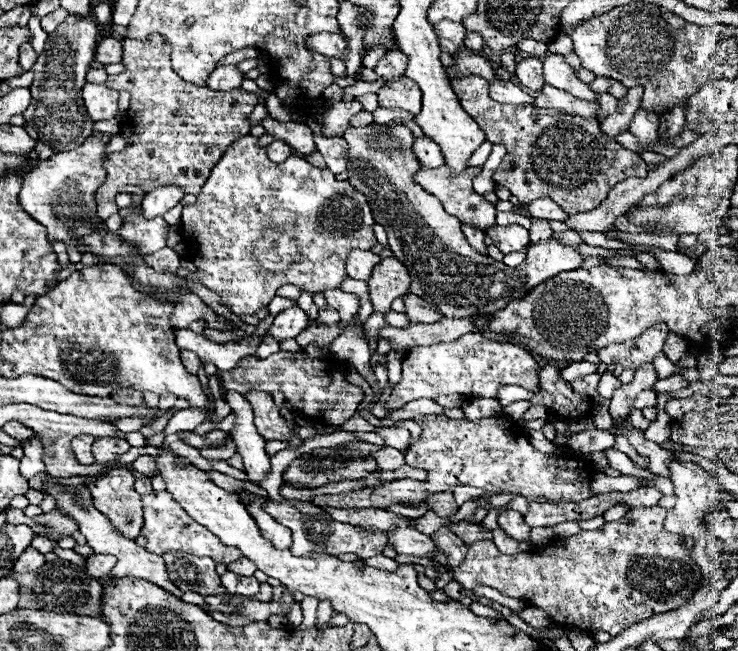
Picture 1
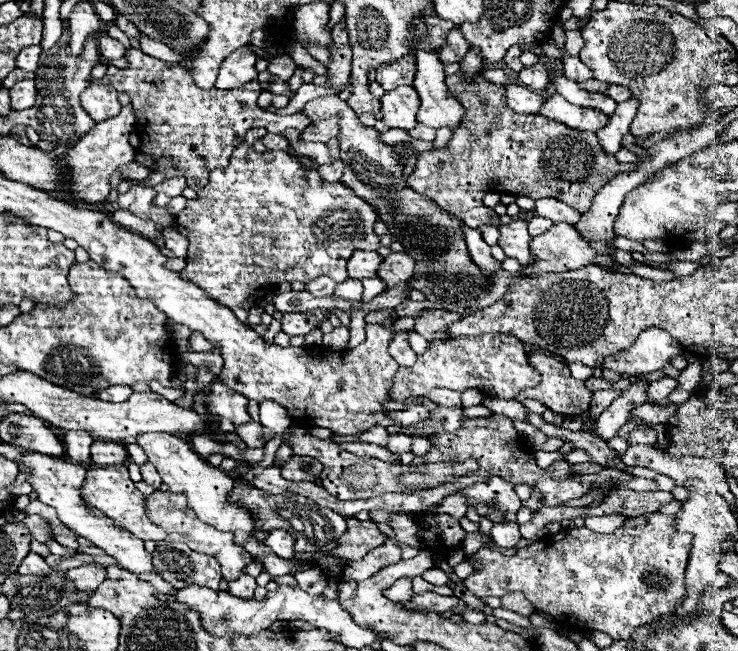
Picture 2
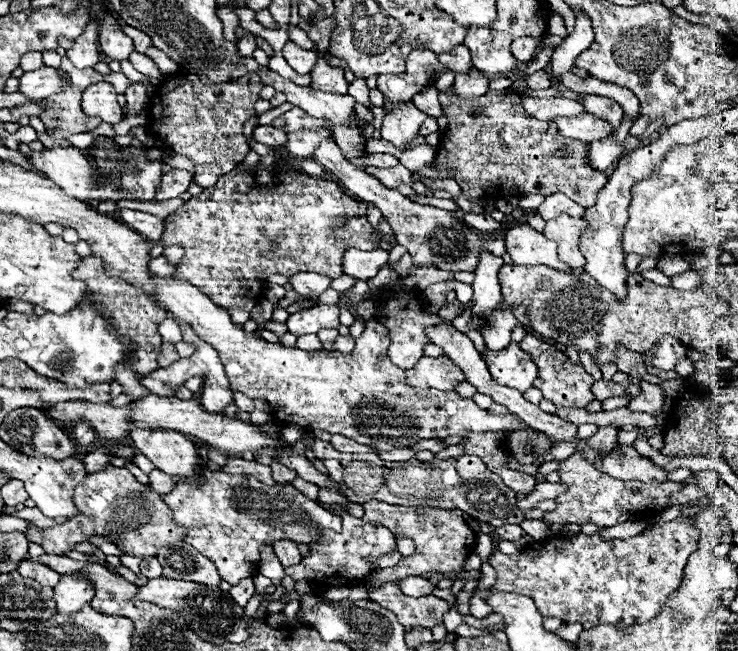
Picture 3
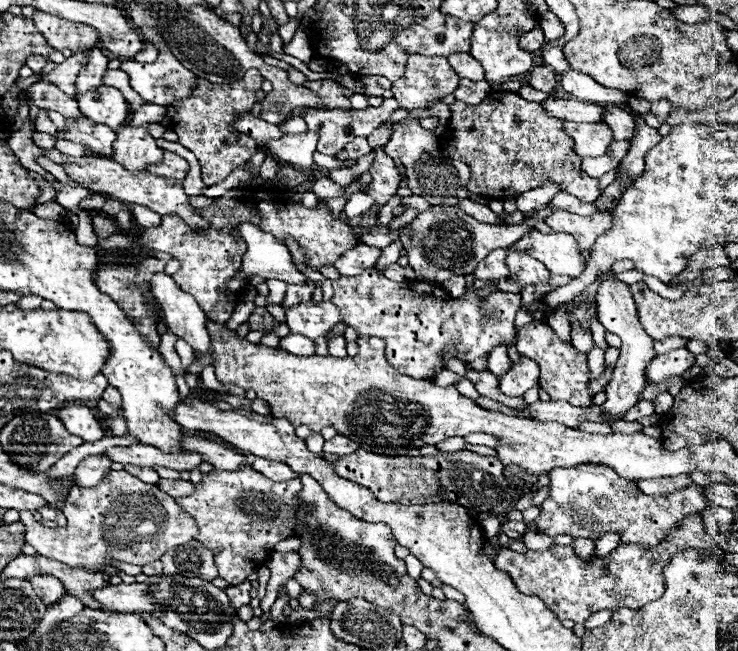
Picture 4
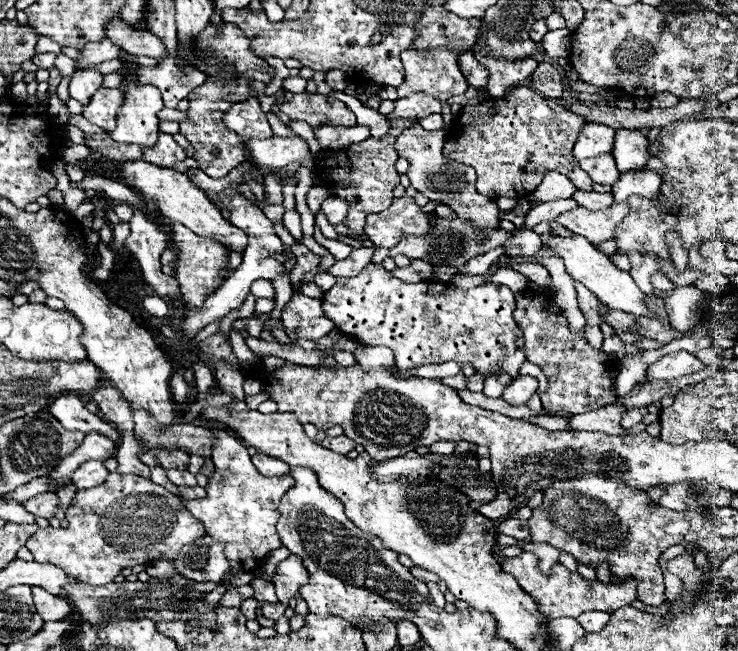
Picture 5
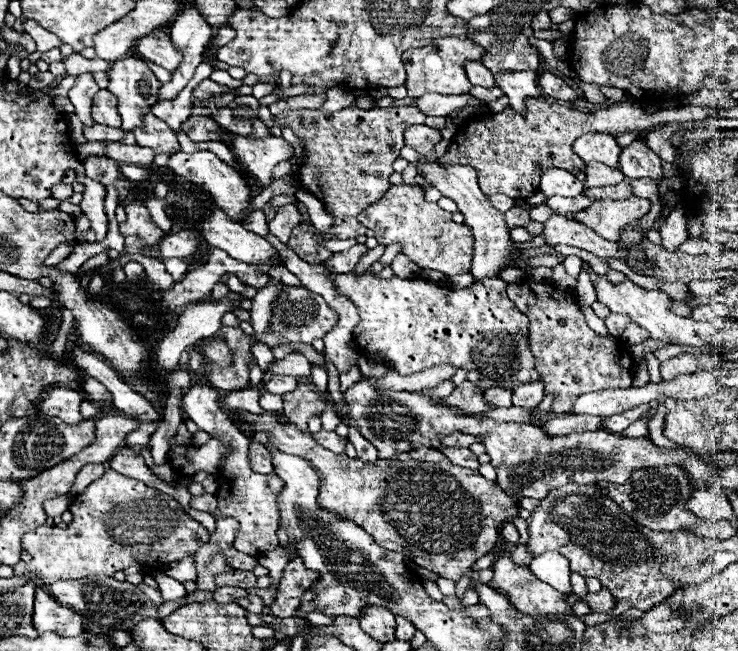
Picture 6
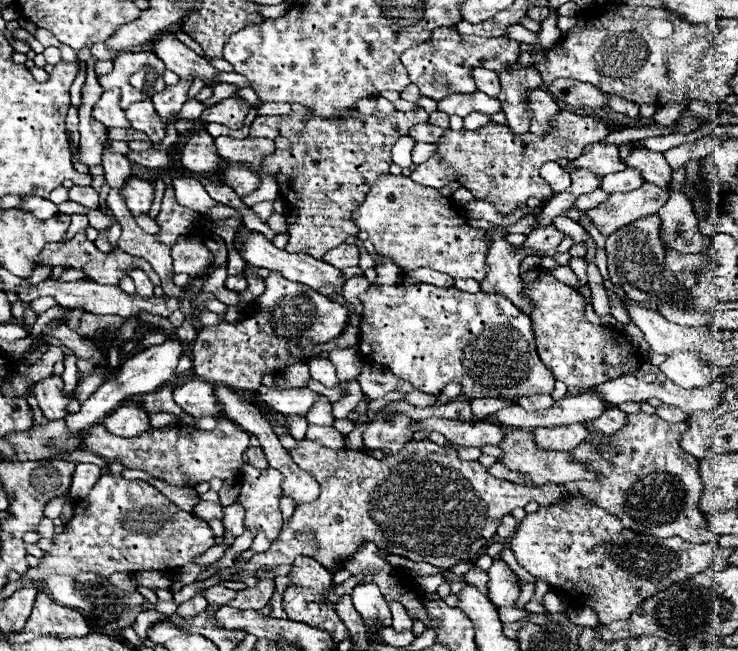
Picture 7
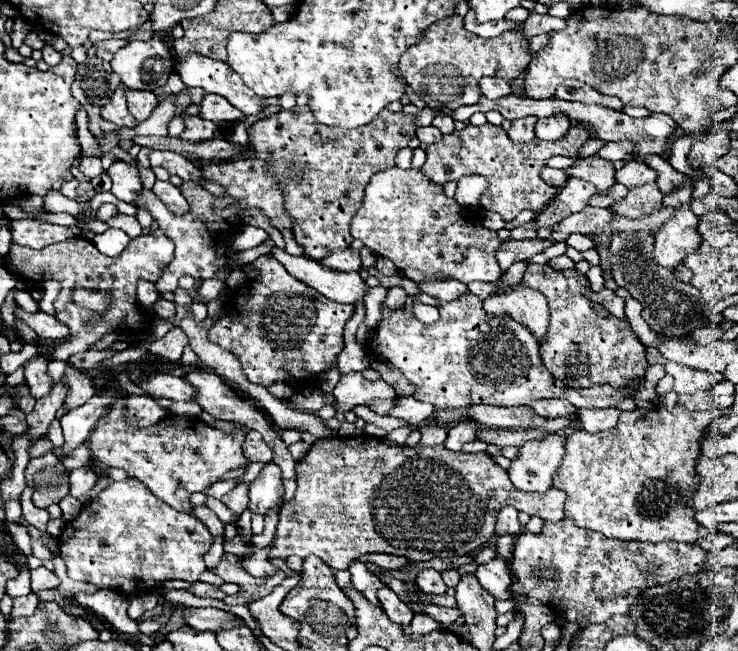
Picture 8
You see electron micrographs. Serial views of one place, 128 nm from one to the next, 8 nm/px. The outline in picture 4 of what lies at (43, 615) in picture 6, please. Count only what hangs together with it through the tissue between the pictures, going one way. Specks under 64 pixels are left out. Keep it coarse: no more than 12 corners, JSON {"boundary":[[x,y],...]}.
{"boundary":[[32,574],[28,580],[44,604],[56,602],[62,582],[50,574]]}

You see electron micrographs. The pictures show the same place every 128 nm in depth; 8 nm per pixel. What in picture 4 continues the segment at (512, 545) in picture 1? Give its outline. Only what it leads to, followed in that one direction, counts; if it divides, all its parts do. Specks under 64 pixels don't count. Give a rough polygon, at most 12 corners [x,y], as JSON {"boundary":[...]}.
{"boundary":[[506,520],[502,534],[522,540],[528,530],[524,522]]}

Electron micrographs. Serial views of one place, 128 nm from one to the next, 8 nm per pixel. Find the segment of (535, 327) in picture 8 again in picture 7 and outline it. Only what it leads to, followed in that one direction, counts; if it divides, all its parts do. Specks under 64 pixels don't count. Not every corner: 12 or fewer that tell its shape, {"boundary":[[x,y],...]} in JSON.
{"boundary":[[488,230],[484,292],[506,296],[530,314],[522,294],[520,262],[534,252]]}

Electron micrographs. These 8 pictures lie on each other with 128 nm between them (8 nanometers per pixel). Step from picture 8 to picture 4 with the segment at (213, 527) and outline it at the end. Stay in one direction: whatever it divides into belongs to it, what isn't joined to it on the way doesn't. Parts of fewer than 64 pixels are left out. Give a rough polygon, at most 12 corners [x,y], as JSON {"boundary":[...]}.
{"boundary":[[166,480],[156,484],[162,492],[184,496],[194,492],[188,480]]}

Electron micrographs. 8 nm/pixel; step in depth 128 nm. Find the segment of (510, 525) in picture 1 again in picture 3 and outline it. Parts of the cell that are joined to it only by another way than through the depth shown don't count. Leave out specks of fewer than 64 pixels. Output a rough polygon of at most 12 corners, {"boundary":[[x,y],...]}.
{"boundary":[[312,440],[350,502],[460,508],[520,524],[516,494],[476,456],[384,462]]}

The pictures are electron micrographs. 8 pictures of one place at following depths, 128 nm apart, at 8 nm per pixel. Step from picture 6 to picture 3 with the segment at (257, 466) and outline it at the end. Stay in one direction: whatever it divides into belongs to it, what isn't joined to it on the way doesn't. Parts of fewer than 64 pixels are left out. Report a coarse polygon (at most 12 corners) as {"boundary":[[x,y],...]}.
{"boundary":[[274,462],[272,476],[276,482],[292,482],[298,474],[280,462]]}

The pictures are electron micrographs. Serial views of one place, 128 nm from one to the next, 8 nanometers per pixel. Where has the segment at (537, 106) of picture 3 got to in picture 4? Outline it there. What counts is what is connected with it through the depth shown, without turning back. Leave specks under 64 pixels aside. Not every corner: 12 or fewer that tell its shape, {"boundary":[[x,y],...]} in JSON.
{"boundary":[[548,98],[548,116],[570,122],[602,122],[602,108],[590,102]]}

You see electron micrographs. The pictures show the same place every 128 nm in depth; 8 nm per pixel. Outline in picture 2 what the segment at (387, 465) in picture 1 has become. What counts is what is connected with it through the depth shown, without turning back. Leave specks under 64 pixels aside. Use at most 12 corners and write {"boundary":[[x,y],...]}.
{"boundary":[[344,442],[344,450],[362,456],[398,464],[400,456],[378,444]]}

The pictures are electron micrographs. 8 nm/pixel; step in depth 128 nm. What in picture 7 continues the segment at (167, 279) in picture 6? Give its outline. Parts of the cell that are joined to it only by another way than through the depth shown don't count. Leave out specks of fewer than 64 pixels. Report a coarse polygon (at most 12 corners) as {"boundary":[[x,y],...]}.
{"boundary":[[80,230],[66,244],[48,244],[38,264],[76,268],[98,284],[118,284],[128,268],[161,279],[144,258],[100,252]]}

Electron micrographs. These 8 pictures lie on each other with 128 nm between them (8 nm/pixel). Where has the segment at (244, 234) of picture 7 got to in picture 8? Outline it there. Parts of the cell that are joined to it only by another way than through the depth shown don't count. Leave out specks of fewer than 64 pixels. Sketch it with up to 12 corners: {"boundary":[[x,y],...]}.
{"boundary":[[272,248],[290,276],[332,302],[354,304],[368,290],[358,274],[328,270],[308,256]]}

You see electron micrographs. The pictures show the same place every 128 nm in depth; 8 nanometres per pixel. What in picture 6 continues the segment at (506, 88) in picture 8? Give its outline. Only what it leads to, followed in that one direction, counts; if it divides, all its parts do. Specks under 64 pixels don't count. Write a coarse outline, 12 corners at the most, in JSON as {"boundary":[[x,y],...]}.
{"boundary":[[476,60],[464,64],[474,86],[492,88],[492,72]]}

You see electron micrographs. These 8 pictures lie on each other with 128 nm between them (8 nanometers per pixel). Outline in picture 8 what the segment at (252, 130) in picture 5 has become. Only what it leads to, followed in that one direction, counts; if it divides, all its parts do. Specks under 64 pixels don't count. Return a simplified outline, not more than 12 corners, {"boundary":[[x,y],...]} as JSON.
{"boundary":[[206,94],[200,118],[212,122],[236,122],[244,112],[226,98]]}

